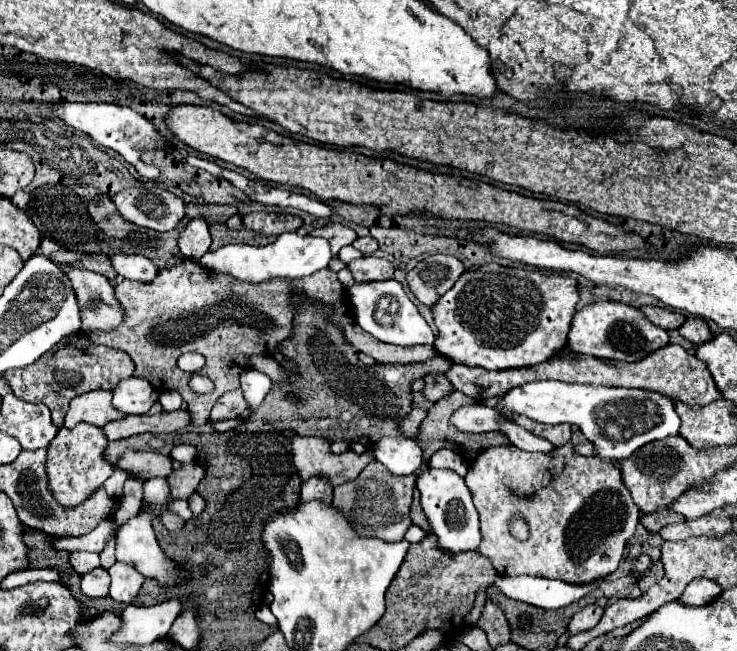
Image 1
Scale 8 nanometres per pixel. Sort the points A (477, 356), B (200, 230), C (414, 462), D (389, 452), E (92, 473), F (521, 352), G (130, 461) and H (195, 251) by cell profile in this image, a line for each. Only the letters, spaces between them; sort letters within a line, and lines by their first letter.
A F
B H
C D
E
G

